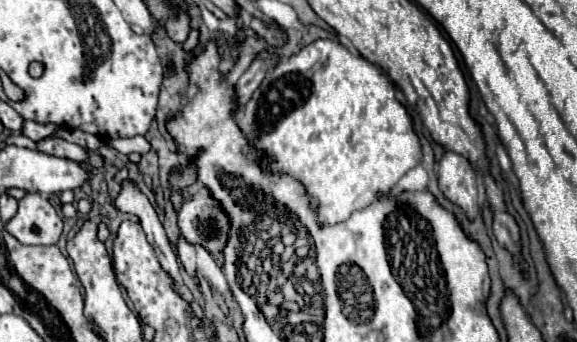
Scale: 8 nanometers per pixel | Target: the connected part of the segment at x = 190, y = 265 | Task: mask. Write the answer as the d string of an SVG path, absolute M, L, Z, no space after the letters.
M182 237L178 239L178 255L180 255L180 261L182 261L186 273L188 273L190 277L194 277L196 283L198 283L198 273L196 273L196 249L194 249L190 243L186 243Z

